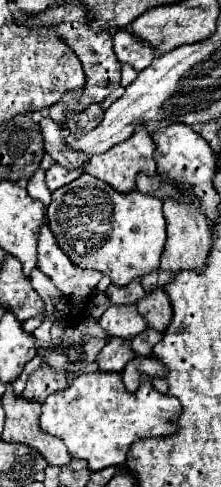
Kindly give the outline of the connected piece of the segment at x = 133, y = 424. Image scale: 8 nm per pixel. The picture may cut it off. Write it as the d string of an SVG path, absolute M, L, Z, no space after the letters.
M89 372L77 376L65 390L55 392L43 402L41 428L59 436L73 458L89 462L89 470L123 466L127 450L139 438L165 436L175 430L171 420L179 410L179 400L157 392L149 378L141 376L137 392L129 392L117 372Z

